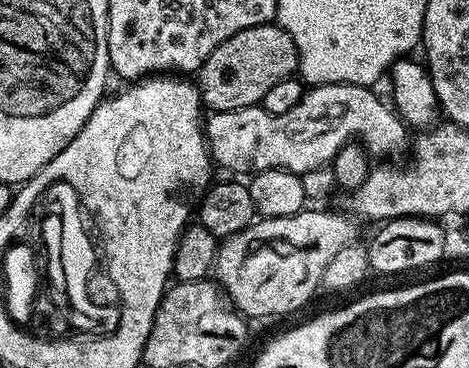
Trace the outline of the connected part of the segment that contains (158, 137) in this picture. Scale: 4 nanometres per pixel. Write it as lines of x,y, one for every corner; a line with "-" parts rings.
168,73
153,75
125,86
128,88
118,92
113,99
101,99
70,145
66,145
62,153
48,162
50,169
43,167
40,170
48,181
54,183
60,179
60,175
64,175
64,179
72,179
72,183
80,187
84,203
88,203
88,207
100,215
100,227
104,227
104,235
106,229
112,229
112,247
108,259
112,259
112,271
116,277
132,273
130,293
144,315
146,337
150,337
158,305
170,286
180,234
190,222
188,207
195,208
199,204
214,179
214,164
202,126
202,115
200,119
200,88
188,79
191,78
173,77

